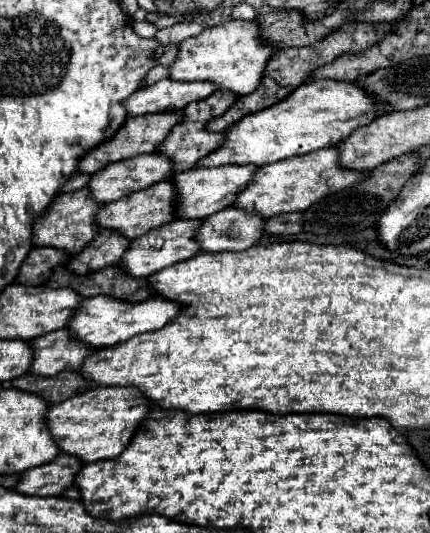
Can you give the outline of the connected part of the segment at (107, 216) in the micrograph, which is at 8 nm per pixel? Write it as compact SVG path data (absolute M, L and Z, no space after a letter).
M158 181L156 185L150 185L146 189L140 189L138 193L130 193L118 201L106 203L96 213L96 225L100 229L112 229L124 235L126 239L136 239L150 229L156 229L158 225L170 223L174 219L174 185L172 181Z

